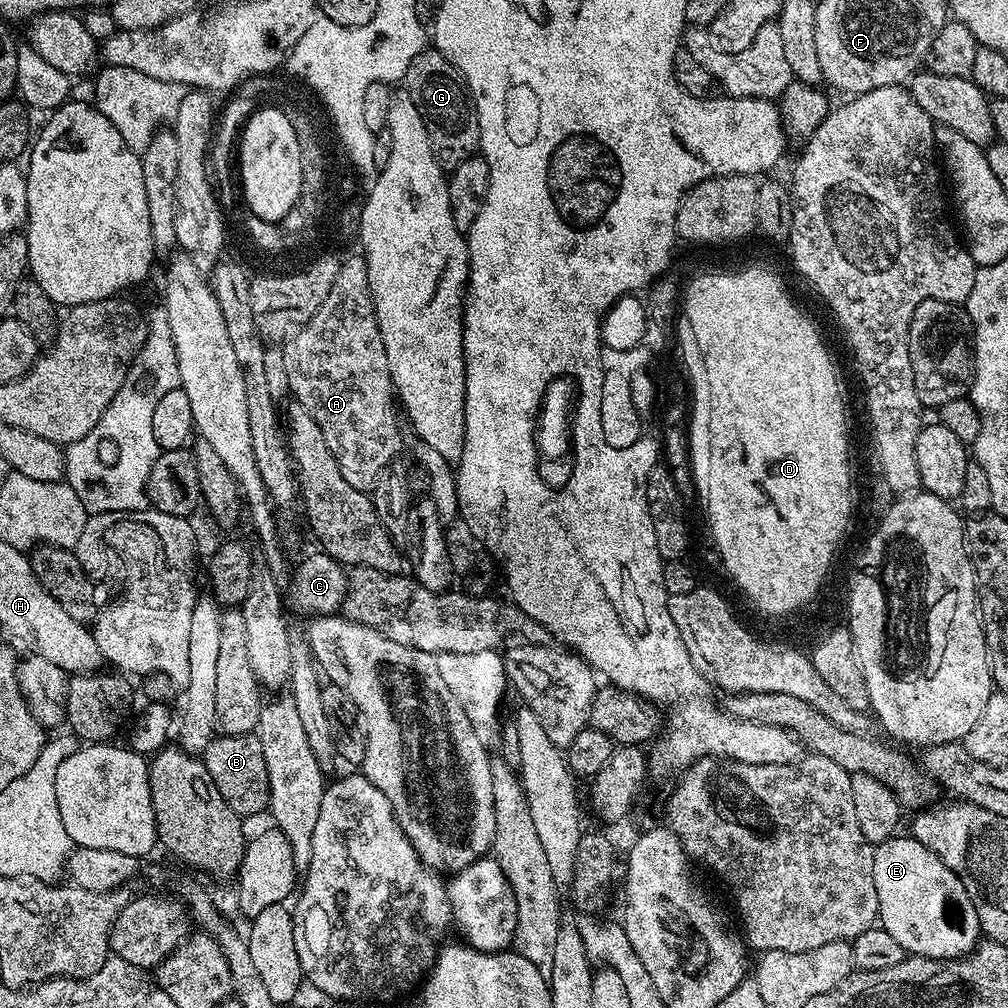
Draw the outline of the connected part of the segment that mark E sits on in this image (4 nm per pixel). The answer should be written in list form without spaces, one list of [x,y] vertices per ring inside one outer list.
[[[897,834],[875,845],[874,890],[878,890],[879,927],[902,942],[905,953],[954,960],[981,943],[974,902],[955,874],[911,834]]]

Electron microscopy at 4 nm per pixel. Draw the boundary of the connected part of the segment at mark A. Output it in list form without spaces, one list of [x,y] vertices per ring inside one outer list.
[[[363,255],[343,257],[334,286],[330,286],[330,294],[326,294],[322,306],[314,310],[314,318],[297,328],[282,344],[289,393],[295,403],[306,406],[306,410],[310,410],[310,418],[318,422],[326,437],[326,446],[342,470],[342,478],[346,478],[354,490],[367,493],[371,493],[374,482],[378,482],[378,474],[382,474],[382,470],[393,463],[400,452],[400,420],[396,417],[398,402],[394,397],[386,362],[386,346],[382,346],[382,334],[378,330],[369,286],[370,278]]]

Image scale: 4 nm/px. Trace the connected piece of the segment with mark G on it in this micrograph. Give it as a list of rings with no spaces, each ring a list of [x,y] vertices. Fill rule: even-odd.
[[[425,47],[410,62],[402,81],[403,87],[414,98],[414,106],[418,106],[418,114],[422,114],[422,122],[426,122],[426,134],[430,134],[430,146],[434,150],[434,158],[438,166],[445,170],[458,167],[466,158],[477,155],[480,146],[480,127],[476,117],[476,107],[472,105],[472,95],[468,92],[468,84],[451,62],[437,52],[435,47]]]

